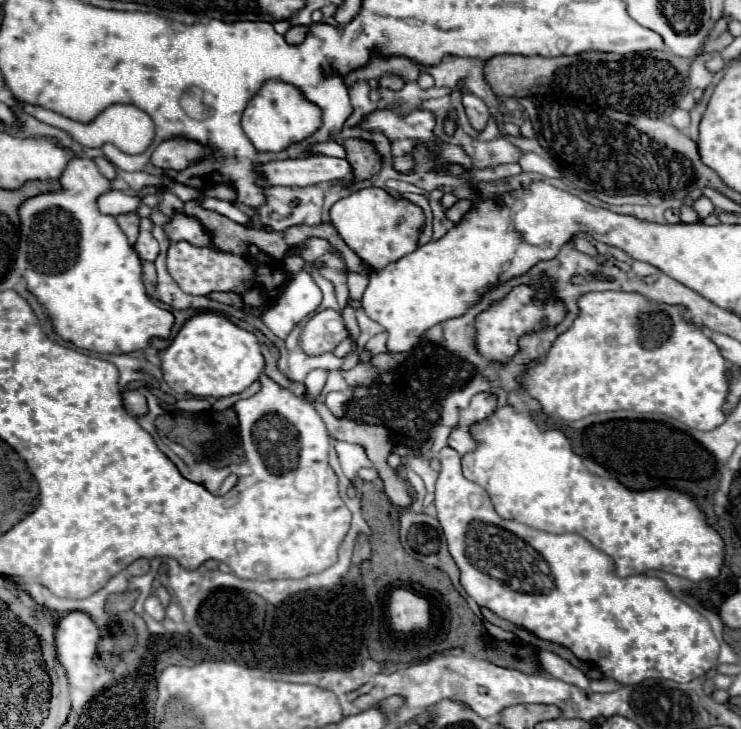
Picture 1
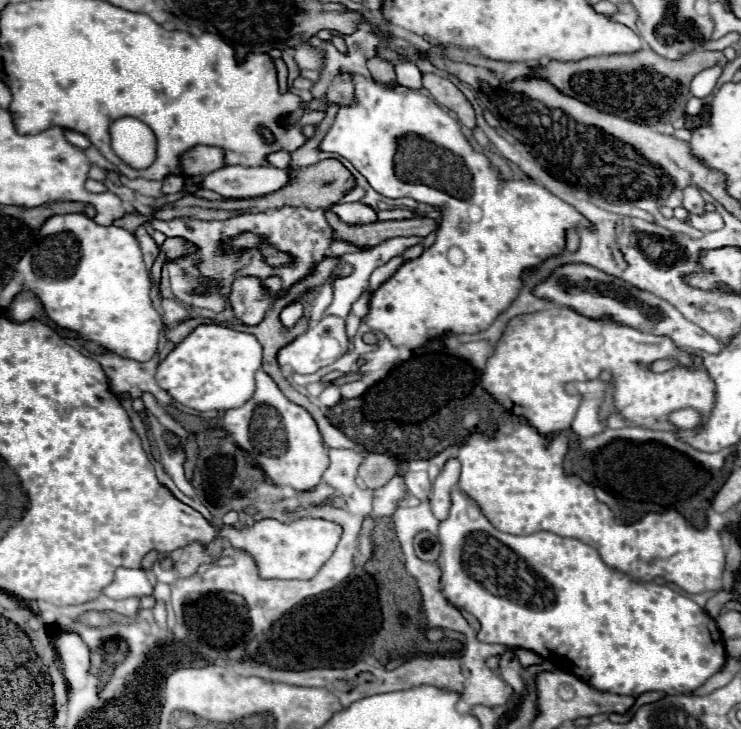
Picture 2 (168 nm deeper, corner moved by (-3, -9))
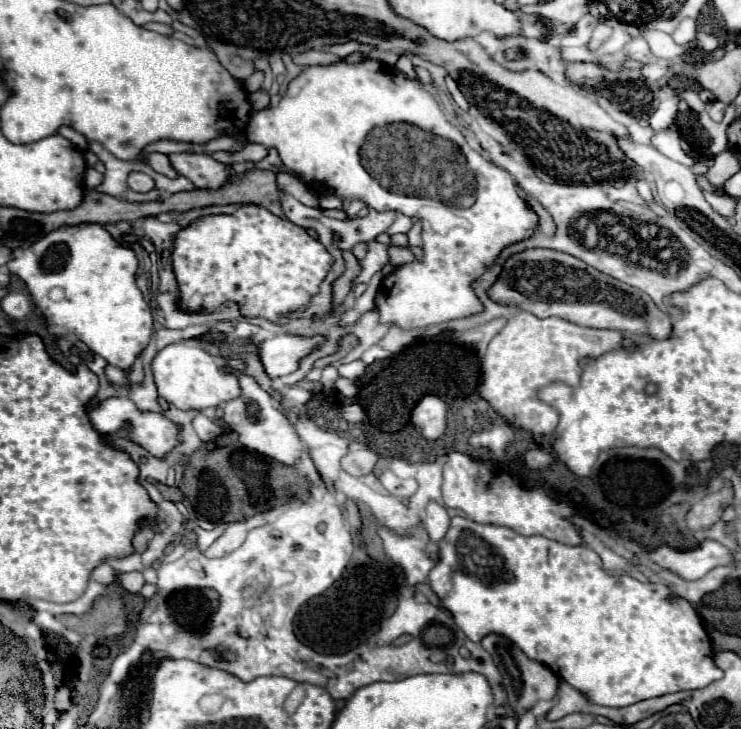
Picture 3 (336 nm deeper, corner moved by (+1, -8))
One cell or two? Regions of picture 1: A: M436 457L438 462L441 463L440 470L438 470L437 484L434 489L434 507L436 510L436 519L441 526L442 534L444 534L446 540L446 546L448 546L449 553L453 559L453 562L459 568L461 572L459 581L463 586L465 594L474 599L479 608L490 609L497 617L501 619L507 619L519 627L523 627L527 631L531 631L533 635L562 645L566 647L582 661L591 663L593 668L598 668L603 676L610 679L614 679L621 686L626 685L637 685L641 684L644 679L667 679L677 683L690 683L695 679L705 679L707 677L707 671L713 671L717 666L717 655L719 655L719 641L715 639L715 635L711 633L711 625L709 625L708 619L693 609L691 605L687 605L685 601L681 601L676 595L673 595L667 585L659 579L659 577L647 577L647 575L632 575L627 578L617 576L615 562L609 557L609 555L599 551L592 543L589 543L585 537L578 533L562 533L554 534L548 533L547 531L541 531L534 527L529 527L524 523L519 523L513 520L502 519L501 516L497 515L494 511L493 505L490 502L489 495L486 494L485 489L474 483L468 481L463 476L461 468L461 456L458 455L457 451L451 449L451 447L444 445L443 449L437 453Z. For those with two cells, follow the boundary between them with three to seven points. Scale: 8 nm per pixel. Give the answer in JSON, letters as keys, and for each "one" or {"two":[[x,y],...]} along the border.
{"A":"one"}

